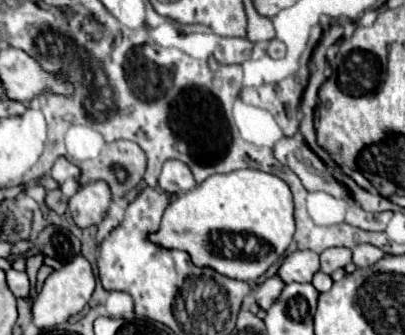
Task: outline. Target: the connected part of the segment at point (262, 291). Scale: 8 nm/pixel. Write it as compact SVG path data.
M275 275L275 277L269 277L265 283L261 283L259 287L255 287L255 299L259 303L261 309L269 309L277 299L279 299L279 293L283 291L283 281Z

